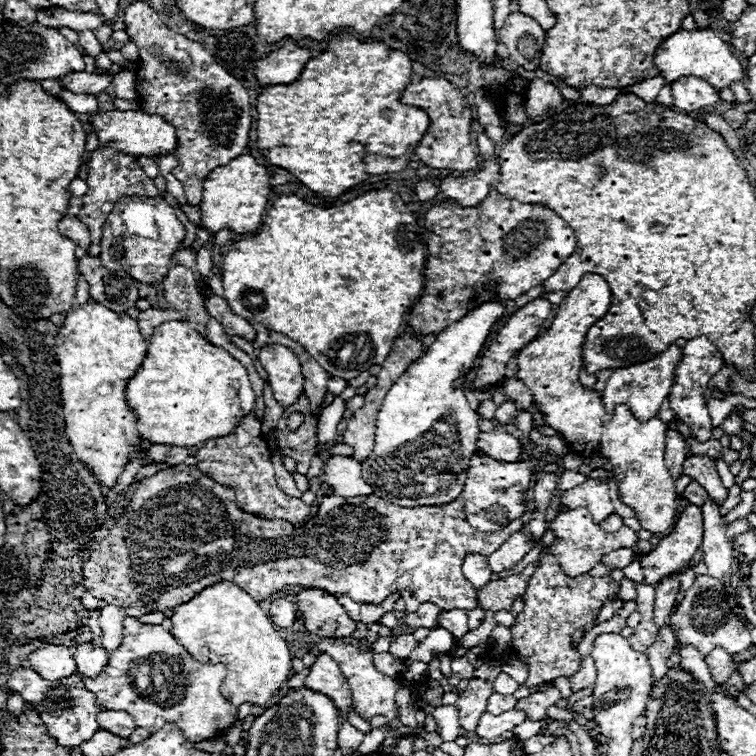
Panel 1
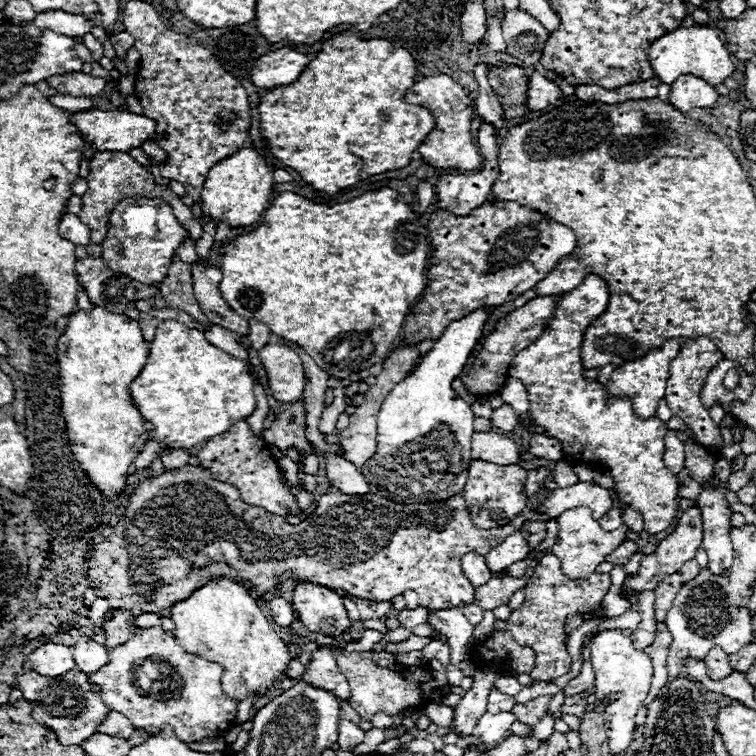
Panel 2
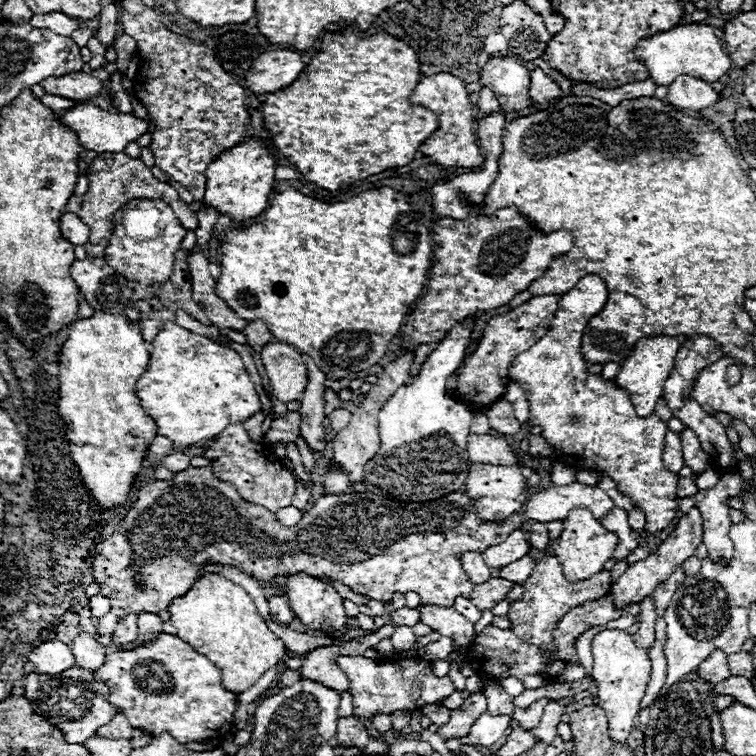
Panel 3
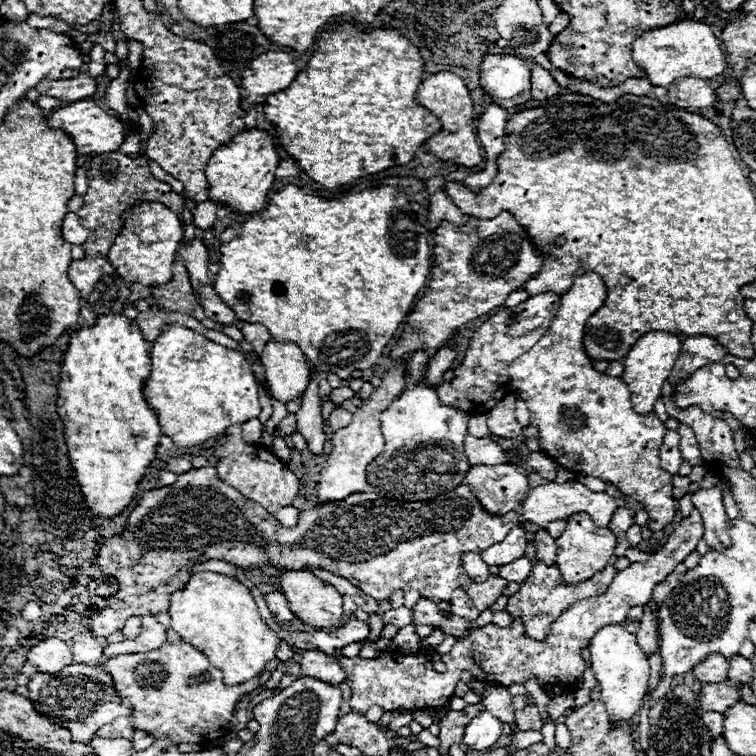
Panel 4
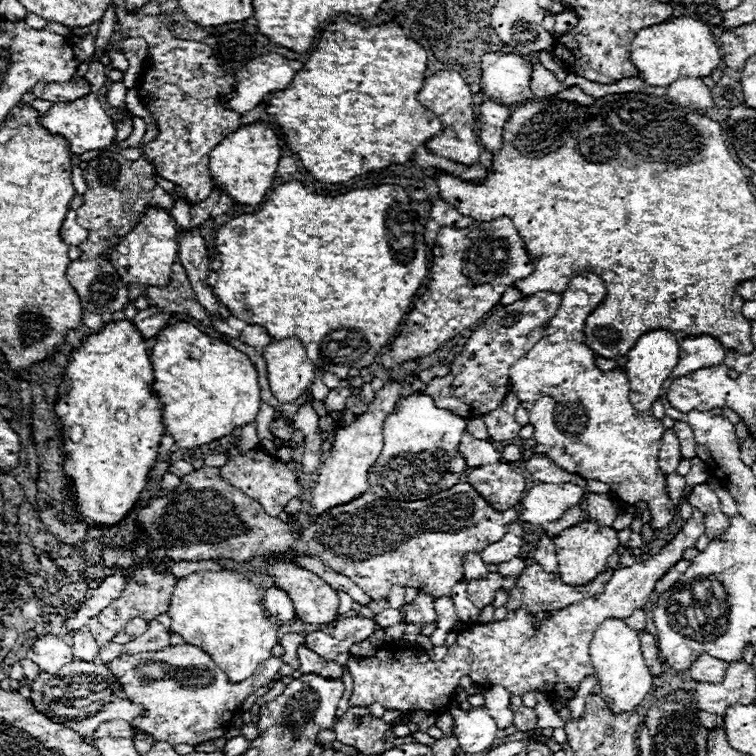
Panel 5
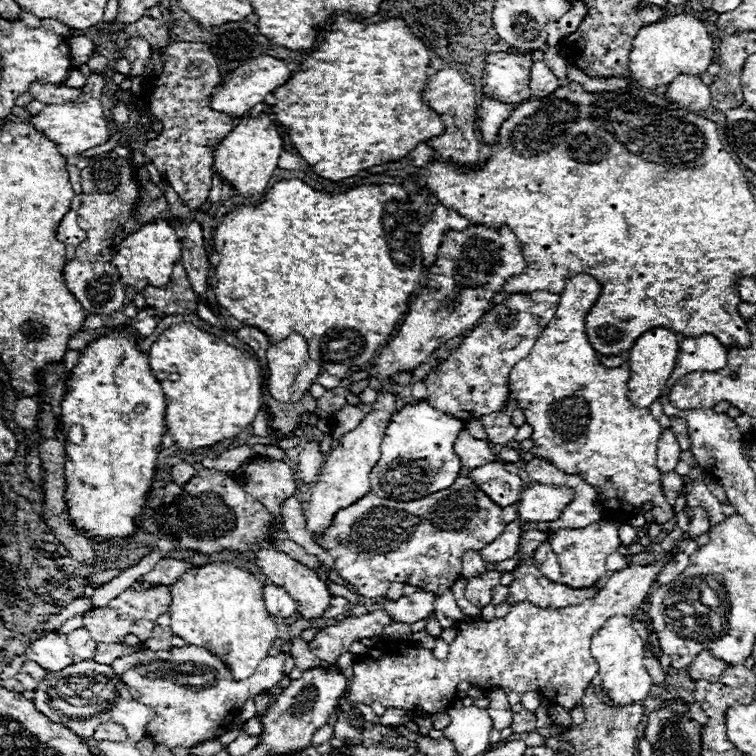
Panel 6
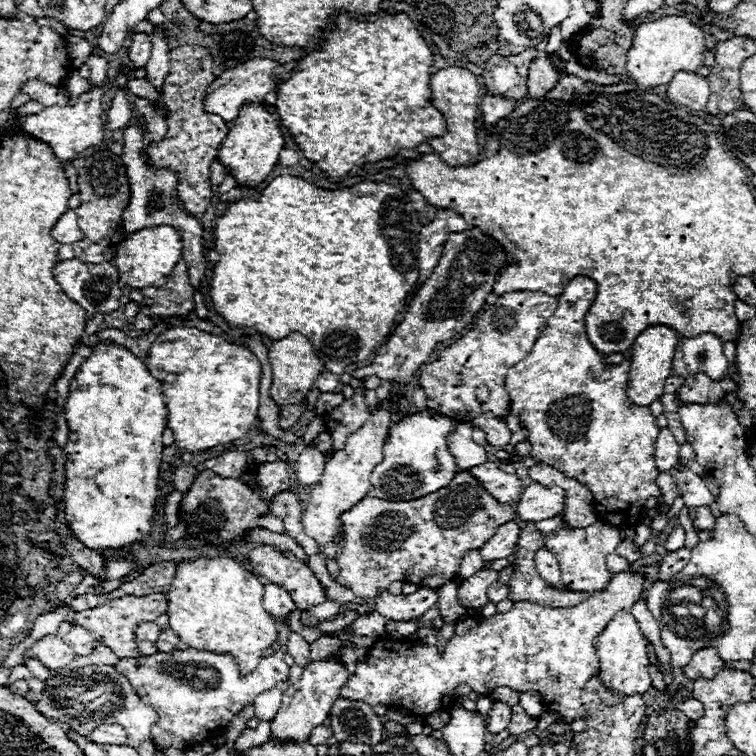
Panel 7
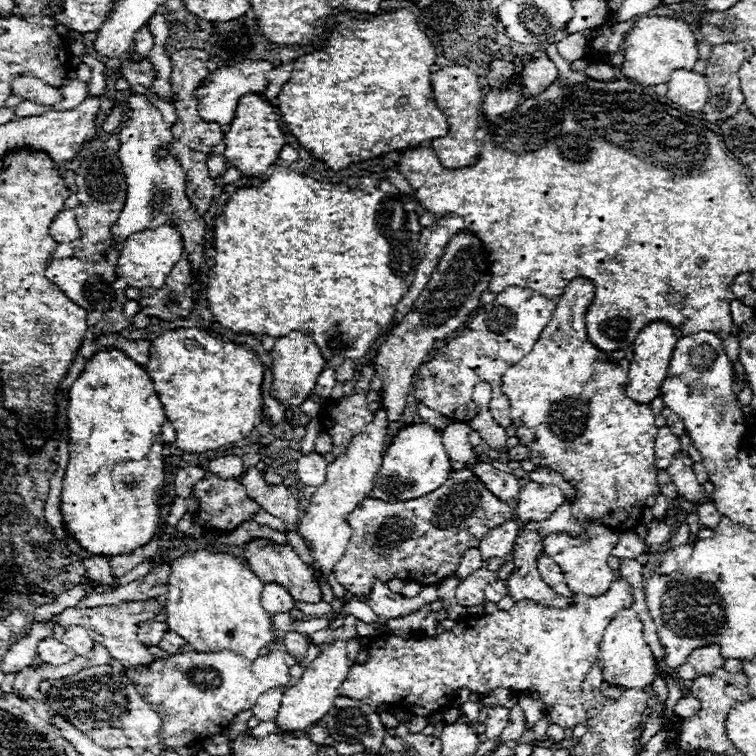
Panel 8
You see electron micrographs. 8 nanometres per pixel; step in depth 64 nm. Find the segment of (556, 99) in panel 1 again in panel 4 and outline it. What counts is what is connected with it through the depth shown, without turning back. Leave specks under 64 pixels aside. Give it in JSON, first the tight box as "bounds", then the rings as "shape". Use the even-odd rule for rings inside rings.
{"bounds":[532,64,564,100],"shape":[[[538,64],[532,66],[532,98],[534,100],[546,100],[550,96],[562,94],[564,90],[560,84]]]}

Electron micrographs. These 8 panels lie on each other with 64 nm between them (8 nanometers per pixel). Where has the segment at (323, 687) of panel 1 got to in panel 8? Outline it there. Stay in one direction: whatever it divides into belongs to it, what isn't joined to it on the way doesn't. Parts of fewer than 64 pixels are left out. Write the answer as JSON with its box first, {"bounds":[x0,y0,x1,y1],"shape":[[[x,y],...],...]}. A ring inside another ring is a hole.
{"bounds":[284,632,308,662],"shape":[[[286,632],[286,636],[284,636],[284,646],[286,646],[286,652],[290,654],[290,656],[294,656],[298,662],[306,656],[306,652],[308,652],[308,640],[302,636],[302,634],[298,634],[298,632]]]}

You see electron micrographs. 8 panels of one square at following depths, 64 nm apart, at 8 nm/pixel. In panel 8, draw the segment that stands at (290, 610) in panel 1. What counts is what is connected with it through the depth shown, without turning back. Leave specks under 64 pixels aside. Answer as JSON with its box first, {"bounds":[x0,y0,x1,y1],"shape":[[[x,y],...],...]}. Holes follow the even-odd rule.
{"bounds":[262,584,294,616],"shape":[[[264,584],[262,606],[266,608],[266,612],[270,612],[274,616],[274,614],[290,612],[294,608],[294,598],[280,584]]]}

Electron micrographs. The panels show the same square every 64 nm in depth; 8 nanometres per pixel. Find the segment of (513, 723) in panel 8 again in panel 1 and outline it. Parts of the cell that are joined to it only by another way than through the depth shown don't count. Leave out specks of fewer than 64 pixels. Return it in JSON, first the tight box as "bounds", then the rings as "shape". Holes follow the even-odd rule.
{"bounds":[516,688,560,720],"shape":[[[548,688],[544,692],[534,692],[528,698],[518,700],[516,708],[524,710],[526,716],[530,716],[530,720],[544,720],[546,718],[546,710],[556,704],[560,700],[560,690],[558,688]]]}

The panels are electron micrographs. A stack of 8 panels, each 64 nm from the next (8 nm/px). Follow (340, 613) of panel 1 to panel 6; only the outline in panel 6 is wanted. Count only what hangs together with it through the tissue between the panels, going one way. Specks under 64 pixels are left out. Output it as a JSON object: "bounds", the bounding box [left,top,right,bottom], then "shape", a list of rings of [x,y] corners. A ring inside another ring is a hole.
{"bounds":[256,550,332,620],"shape":[[[258,550],[256,552],[256,564],[260,566],[260,572],[272,582],[272,584],[278,584],[282,588],[286,588],[286,592],[290,592],[290,596],[294,598],[296,602],[296,608],[298,608],[298,614],[306,620],[312,620],[312,618],[322,618],[330,606],[330,600],[332,600],[332,594],[328,590],[328,586],[324,584],[324,580],[320,580],[316,576],[316,572],[312,572],[310,568],[302,566],[300,562],[292,560],[288,554],[284,552],[276,552],[276,550]]]}

